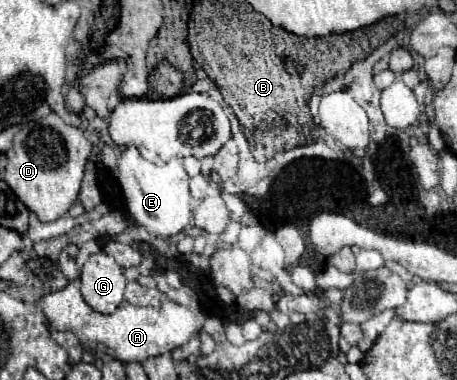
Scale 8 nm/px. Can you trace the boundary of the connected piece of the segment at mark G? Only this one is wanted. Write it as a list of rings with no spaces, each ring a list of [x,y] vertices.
[[[106,253],[90,255],[80,273],[84,301],[100,313],[114,313],[124,299],[126,277],[114,257]]]

